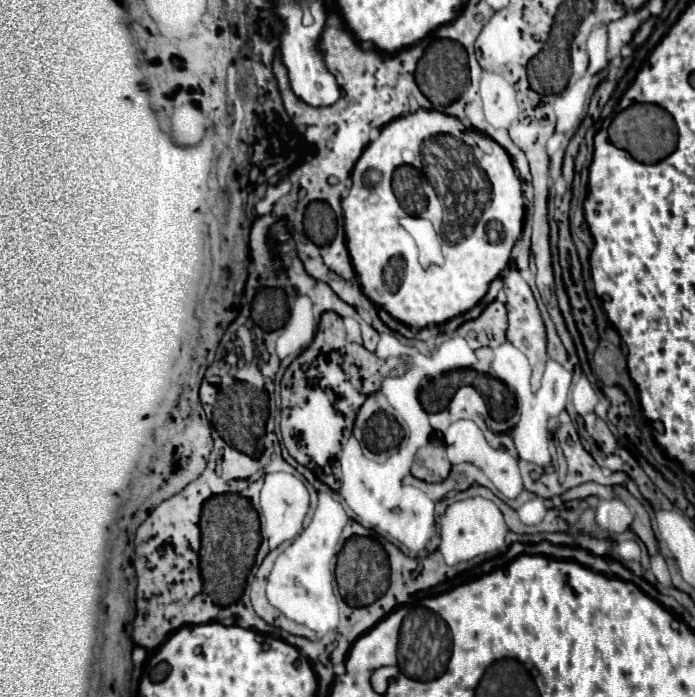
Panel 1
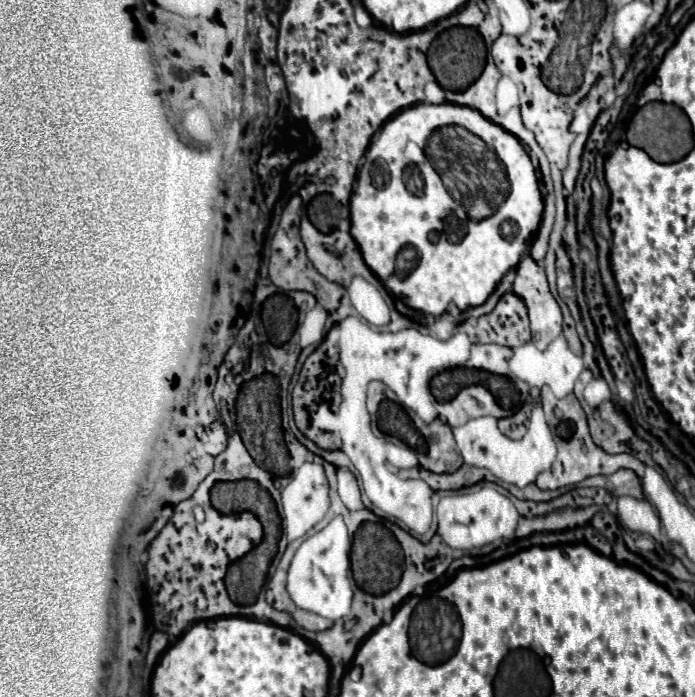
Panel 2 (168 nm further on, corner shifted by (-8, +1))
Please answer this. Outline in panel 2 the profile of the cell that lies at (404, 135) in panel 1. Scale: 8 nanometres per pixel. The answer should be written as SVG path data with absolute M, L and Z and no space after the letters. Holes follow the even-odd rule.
M418 103L418 105L412 105L412 107L408 107L408 109L404 109L404 111L400 111L398 115L394 115L390 121L386 121L384 123L384 127L376 133L376 137L374 137L374 141L372 141L372 145L368 147L368 151L366 151L366 159L364 159L364 165L360 167L360 171L358 171L358 179L356 179L356 187L354 187L354 193L352 193L352 199L350 199L350 217L352 217L352 237L356 239L356 243L358 243L358 247L362 245L362 257L364 257L364 261L366 261L366 265L372 269L372 273L390 289L390 293L394 293L396 297L402 297L402 301L410 307L410 309L416 309L416 311L422 311L422 313L430 313L430 315L442 315L446 309L448 309L448 305L450 303L454 303L460 311L464 311L464 309L468 309L468 307L476 307L476 305L482 305L486 299L488 299L488 295L496 289L496 285L500 283L500 279L510 271L510 269L514 269L516 265L518 265L518 261L522 259L522 255L526 253L526 249L528 249L528 235L532 237L534 235L534 231L538 229L538 223L540 223L540 217L542 217L542 209L544 209L544 203L542 203L542 193L540 193L540 189L538 189L538 177L536 177L536 171L534 171L534 167L532 167L532 163L530 163L530 157L524 153L524 149L522 149L522 145L520 145L520 141L514 137L514 135L510 135L508 131L504 131L502 127L498 127L498 125L494 125L494 123L490 123L486 117L482 117L478 111L474 111L474 109L470 109L470 107L462 107L462 105L452 105L452 103L442 103L442 105L430 105L430 103ZM408 141L412 141L412 143L416 143L416 145L420 145L422 149L424 149L424 155L426 155L426 159L432 163L432 167L434 167L434 171L440 175L440 179L442 179L442 185L446 187L446 191L450 193L450 197L454 199L454 203L458 203L462 209L464 209L464 219L452 219L450 223L448 223L448 213L450 213L450 209L444 209L444 203L440 203L438 201L438 197L430 197L430 195L434 195L434 193L428 193L428 195L424 195L424 185L426 185L426 169L430 167L430 163L428 165L414 165L410 159L406 159L406 155L404 155L404 151L406 151L406 145L408 145ZM496 193L508 193L506 195L506 199L498 205L496 203ZM466 217L468 217L468 223L472 221L472 233L466 233Z

